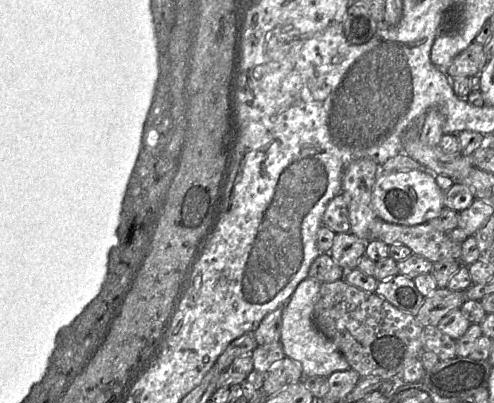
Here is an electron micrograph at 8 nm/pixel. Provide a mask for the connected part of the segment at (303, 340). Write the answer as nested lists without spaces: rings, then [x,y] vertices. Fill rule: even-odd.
[[[308,277],[298,285],[283,307],[280,342],[285,356],[301,366],[304,377],[328,377],[334,372],[350,368],[348,361],[337,346],[314,325],[312,313],[320,288],[319,281]]]

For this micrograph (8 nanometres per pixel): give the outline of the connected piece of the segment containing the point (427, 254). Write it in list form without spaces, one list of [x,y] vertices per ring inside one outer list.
[[[376,216],[370,224],[370,241],[380,239],[386,244],[404,244],[413,253],[430,261],[450,258],[460,260],[462,243],[453,240],[448,232],[440,231],[428,223],[400,225]]]

